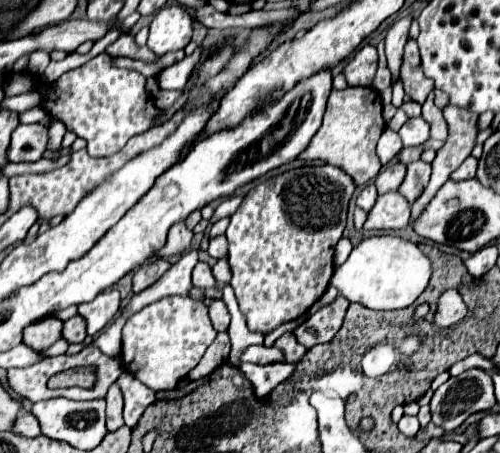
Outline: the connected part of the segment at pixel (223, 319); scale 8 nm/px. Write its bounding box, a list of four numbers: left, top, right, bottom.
[209,301,231,331]

